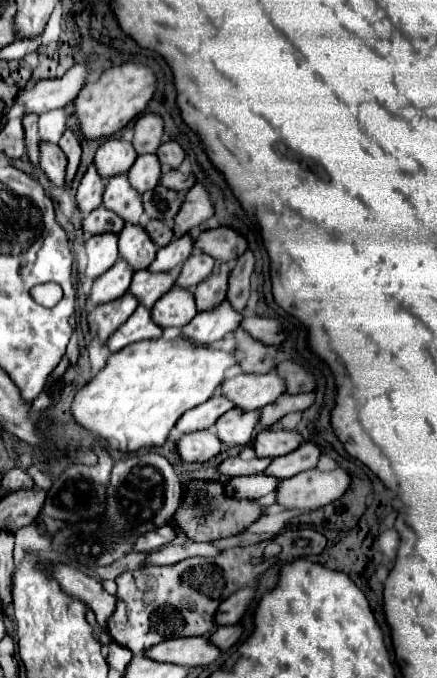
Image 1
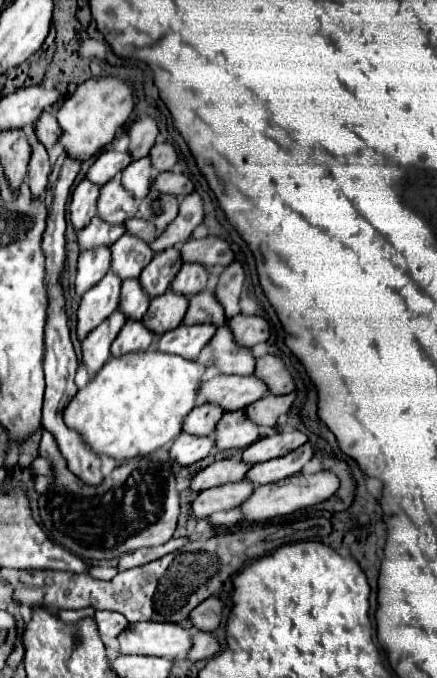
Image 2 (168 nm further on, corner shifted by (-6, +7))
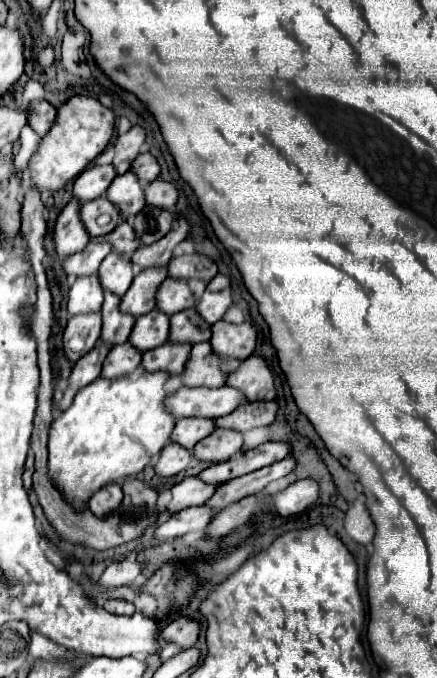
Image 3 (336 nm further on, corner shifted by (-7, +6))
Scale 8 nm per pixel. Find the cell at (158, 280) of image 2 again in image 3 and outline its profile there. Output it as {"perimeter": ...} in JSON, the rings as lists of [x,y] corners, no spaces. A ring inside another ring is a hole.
{"perimeter":[[[164,267],[140,271],[134,277],[130,289],[124,293],[120,301],[120,309],[124,313],[130,313],[132,317],[140,317],[152,311],[156,307],[156,291],[166,277],[168,277],[168,271]]]}

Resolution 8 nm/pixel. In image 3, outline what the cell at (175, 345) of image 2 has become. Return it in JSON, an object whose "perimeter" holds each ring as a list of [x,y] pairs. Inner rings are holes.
{"perimeter":[[[166,341],[164,345],[142,353],[140,367],[148,373],[168,371],[170,375],[180,375],[184,371],[184,363],[188,355],[190,355],[190,345],[178,345]]]}

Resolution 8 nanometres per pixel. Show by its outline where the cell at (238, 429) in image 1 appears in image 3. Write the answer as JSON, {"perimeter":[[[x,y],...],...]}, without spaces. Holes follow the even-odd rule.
{"perimeter":[[[214,429],[212,435],[196,443],[192,447],[192,455],[198,461],[206,463],[222,463],[228,461],[232,455],[236,455],[242,447],[242,433],[232,429]]]}

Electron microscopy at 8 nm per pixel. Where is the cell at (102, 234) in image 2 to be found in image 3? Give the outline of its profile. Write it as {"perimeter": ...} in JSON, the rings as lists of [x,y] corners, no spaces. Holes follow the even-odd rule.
{"perimeter":[[[88,243],[88,247],[76,255],[70,255],[62,261],[62,269],[66,275],[82,277],[82,275],[94,275],[102,263],[102,259],[110,253],[108,243]]]}

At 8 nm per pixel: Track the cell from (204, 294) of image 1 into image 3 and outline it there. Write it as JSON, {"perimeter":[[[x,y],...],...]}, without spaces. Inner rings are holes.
{"perimeter":[[[196,309],[180,311],[170,317],[170,339],[172,343],[202,343],[212,335],[210,325],[196,313]]]}

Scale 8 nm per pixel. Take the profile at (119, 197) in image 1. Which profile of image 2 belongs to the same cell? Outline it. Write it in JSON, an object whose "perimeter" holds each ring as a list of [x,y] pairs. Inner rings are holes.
{"perimeter":[[[113,178],[101,188],[97,208],[99,208],[99,218],[107,222],[125,222],[129,218],[135,218],[139,212],[137,202],[131,198],[131,194],[127,194],[127,190],[123,190],[119,178]]]}

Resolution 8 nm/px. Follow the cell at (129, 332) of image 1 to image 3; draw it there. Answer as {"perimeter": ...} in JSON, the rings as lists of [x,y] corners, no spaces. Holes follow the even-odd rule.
{"perimeter":[[[130,343],[116,345],[106,355],[100,377],[104,377],[104,379],[126,377],[140,365],[140,361],[142,361],[142,353],[138,349],[134,349]]]}

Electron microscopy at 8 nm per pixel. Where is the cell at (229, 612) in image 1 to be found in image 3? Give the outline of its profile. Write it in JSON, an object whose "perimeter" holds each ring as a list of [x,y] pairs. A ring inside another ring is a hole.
{"perimeter":[[[178,617],[176,621],[172,621],[170,625],[166,625],[166,627],[162,629],[160,637],[162,637],[166,643],[178,645],[180,649],[190,649],[190,647],[196,645],[198,631],[200,631],[200,625],[198,625],[196,621]]]}

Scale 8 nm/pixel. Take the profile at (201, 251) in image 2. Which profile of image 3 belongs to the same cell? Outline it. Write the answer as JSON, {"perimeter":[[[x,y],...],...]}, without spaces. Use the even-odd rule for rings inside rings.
{"perimeter":[[[198,253],[192,255],[182,255],[182,257],[174,257],[168,263],[168,275],[174,279],[202,279],[202,281],[210,281],[214,275],[218,273],[218,267],[208,259],[202,257]]]}

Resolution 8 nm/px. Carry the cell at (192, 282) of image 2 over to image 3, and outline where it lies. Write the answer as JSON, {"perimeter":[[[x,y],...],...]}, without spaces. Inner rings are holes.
{"perimeter":[[[164,279],[160,289],[156,291],[156,307],[166,311],[166,315],[174,315],[194,307],[194,297],[184,279]]]}

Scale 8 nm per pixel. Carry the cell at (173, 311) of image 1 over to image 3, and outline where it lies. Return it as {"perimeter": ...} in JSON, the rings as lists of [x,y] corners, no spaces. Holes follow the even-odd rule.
{"perimeter":[[[154,309],[146,315],[140,315],[132,327],[132,333],[128,341],[132,347],[138,351],[148,351],[152,347],[158,347],[168,341],[168,331],[170,331],[170,317],[164,315],[162,311]]]}

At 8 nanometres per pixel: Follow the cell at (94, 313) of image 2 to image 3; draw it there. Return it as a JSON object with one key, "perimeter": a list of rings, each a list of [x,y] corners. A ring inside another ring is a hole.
{"perimeter":[[[100,313],[70,317],[62,335],[62,349],[66,359],[70,363],[76,363],[88,351],[92,351],[100,337],[100,329],[102,329]]]}

